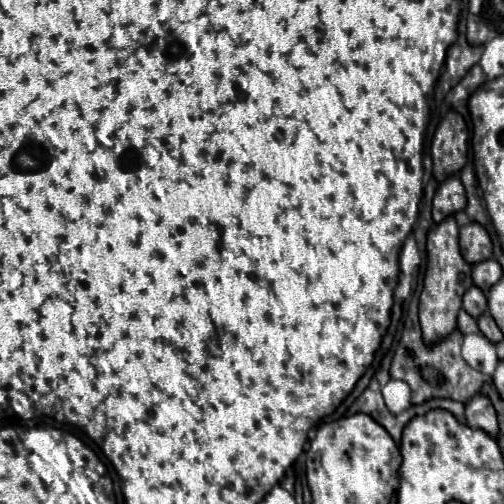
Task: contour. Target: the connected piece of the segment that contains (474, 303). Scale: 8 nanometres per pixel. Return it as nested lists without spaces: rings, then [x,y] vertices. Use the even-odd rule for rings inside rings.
[[[472,286],[466,294],[464,294],[464,310],[472,316],[472,318],[478,318],[478,316],[482,316],[484,312],[486,312],[486,294],[480,290],[480,288],[476,288],[476,286]]]

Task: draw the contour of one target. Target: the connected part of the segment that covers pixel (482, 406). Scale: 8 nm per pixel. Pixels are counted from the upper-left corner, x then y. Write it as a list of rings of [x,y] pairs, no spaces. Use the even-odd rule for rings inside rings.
[[[476,394],[468,404],[466,404],[466,412],[464,412],[464,422],[470,428],[476,430],[484,430],[490,438],[498,438],[498,420],[496,420],[496,412],[490,404],[490,400],[482,394]]]

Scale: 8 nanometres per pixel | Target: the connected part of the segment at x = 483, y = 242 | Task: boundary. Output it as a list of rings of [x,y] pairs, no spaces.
[[[470,222],[468,226],[460,228],[460,250],[468,264],[478,264],[478,262],[490,260],[492,258],[490,236],[486,234],[486,230],[480,224]]]

